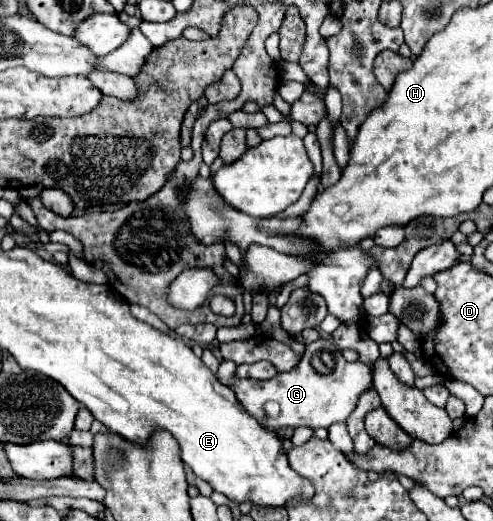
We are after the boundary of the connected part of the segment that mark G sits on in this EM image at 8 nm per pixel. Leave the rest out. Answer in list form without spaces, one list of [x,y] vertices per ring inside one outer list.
[[[319,339],[305,347],[303,359],[287,373],[279,373],[269,381],[241,379],[235,375],[236,364],[223,361],[217,369],[217,381],[229,387],[239,403],[269,431],[285,427],[331,427],[345,421],[357,407],[359,395],[373,389],[373,365],[363,361],[345,361],[339,347],[333,341]]]

